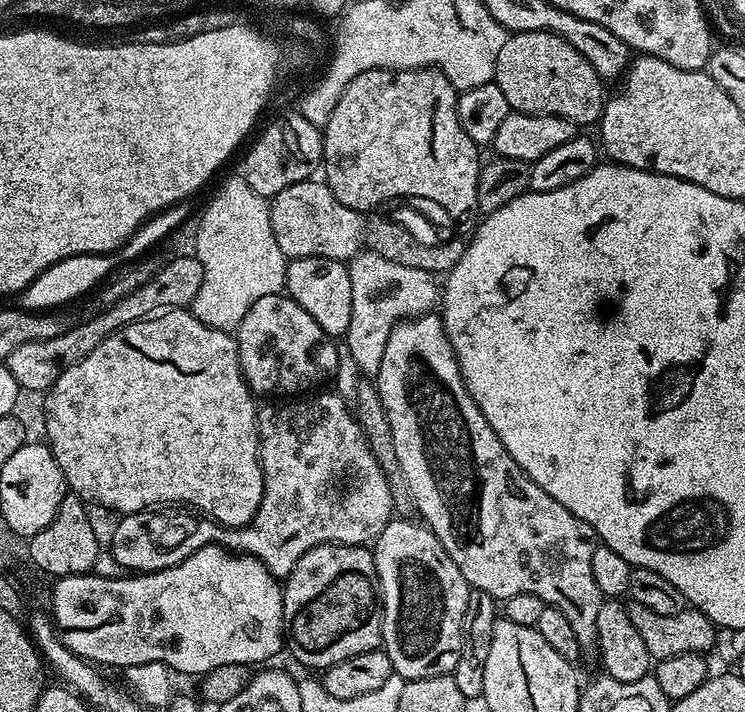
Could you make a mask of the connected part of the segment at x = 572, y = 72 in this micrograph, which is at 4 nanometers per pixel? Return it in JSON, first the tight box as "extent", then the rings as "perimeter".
{"extent":[495,32,606,126],"perimeter":[[[514,32],[508,37],[508,41],[502,46],[502,51],[498,53],[498,62],[496,63],[495,84],[500,87],[502,94],[506,94],[506,102],[509,109],[513,112],[525,112],[531,116],[557,116],[566,118],[574,125],[583,126],[583,124],[595,125],[600,119],[604,102],[606,99],[605,81],[562,38],[558,38],[552,32]]]}

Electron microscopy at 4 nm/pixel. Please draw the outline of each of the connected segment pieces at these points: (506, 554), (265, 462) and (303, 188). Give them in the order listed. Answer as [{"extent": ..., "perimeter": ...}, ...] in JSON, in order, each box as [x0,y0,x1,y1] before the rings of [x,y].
[{"extent":[374,315,606,657],"perimeter":[[[434,315],[413,316],[412,319],[402,320],[397,324],[390,334],[388,344],[386,344],[381,368],[374,377],[382,406],[385,407],[385,412],[389,416],[398,466],[401,468],[401,474],[404,475],[404,483],[407,484],[411,503],[414,508],[420,511],[421,517],[419,516],[419,519],[431,528],[432,533],[438,538],[438,542],[446,550],[446,554],[450,554],[450,558],[454,558],[454,566],[458,566],[458,570],[462,570],[462,578],[466,578],[468,585],[475,591],[490,594],[500,602],[509,600],[514,594],[538,594],[538,598],[542,598],[544,605],[562,610],[562,614],[566,614],[566,619],[570,622],[574,634],[578,634],[578,646],[581,653],[585,657],[595,657],[598,652],[596,646],[598,610],[606,599],[598,590],[598,582],[594,582],[594,570],[590,570],[590,558],[594,558],[594,550],[598,543],[596,532],[586,522],[582,522],[582,518],[574,518],[574,514],[570,514],[570,510],[566,510],[566,506],[562,506],[562,502],[554,502],[554,498],[550,498],[550,494],[546,494],[546,490],[542,490],[542,486],[534,483],[521,470],[518,462],[514,462],[514,458],[510,458],[506,446],[502,446],[498,434],[494,434],[490,422],[486,422],[482,410],[478,410],[474,398],[469,394],[464,379],[460,377],[460,364],[456,361],[456,355],[448,341],[443,319],[439,315]]]},{"extent":[110,392,394,578],"perimeter":[[[324,392],[321,396],[309,395],[307,398],[292,398],[261,407],[258,412],[260,426],[260,465],[264,475],[264,493],[255,518],[246,528],[223,528],[212,521],[208,528],[198,528],[192,542],[178,548],[174,546],[178,538],[164,538],[168,530],[166,522],[156,522],[156,512],[147,511],[123,515],[114,532],[110,554],[122,563],[127,571],[143,574],[168,569],[185,560],[190,554],[208,544],[220,544],[225,548],[245,556],[256,556],[277,578],[287,578],[294,570],[298,558],[319,544],[359,544],[371,545],[382,534],[388,521],[393,519],[394,505],[391,486],[386,474],[378,464],[368,440],[356,420],[349,401]]]},{"extent":[266,178,366,262],"perimeter":[[[309,178],[286,186],[286,190],[271,197],[266,215],[274,230],[278,250],[285,258],[330,258],[348,262],[358,255],[366,244],[366,220],[350,206],[342,206],[338,198],[320,178]]]}]

